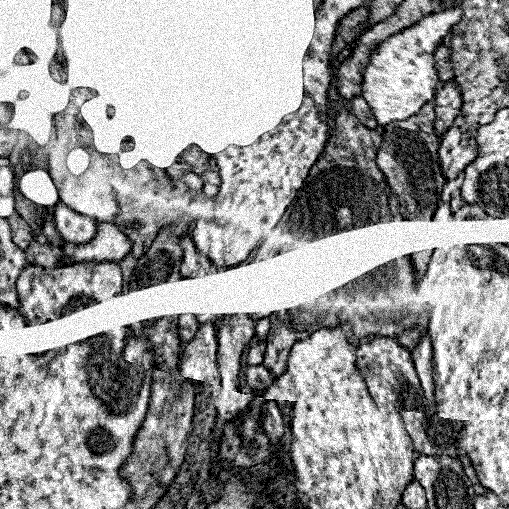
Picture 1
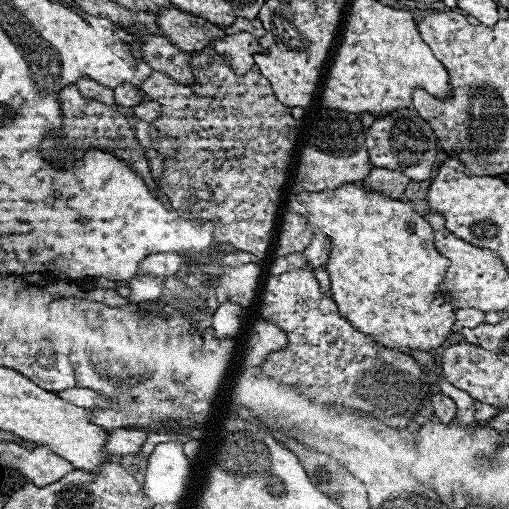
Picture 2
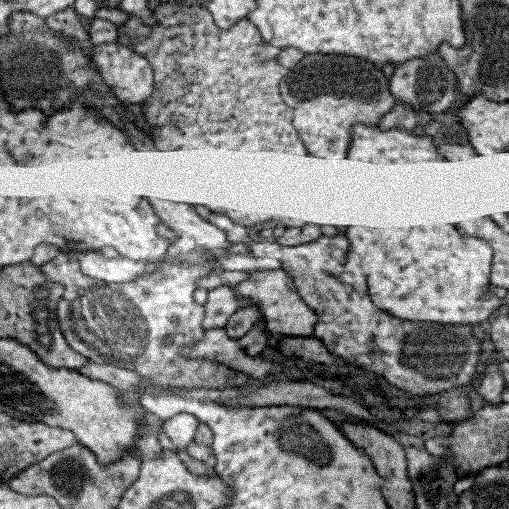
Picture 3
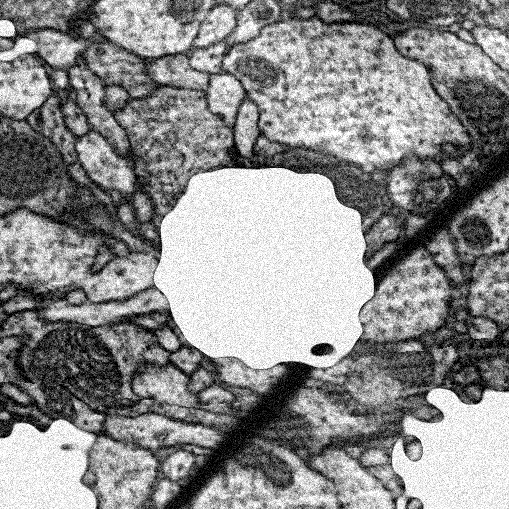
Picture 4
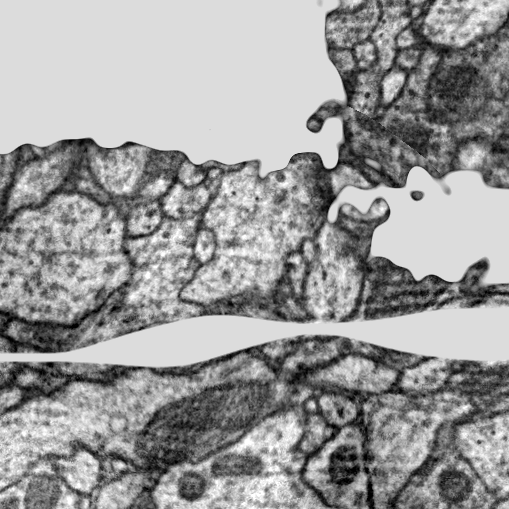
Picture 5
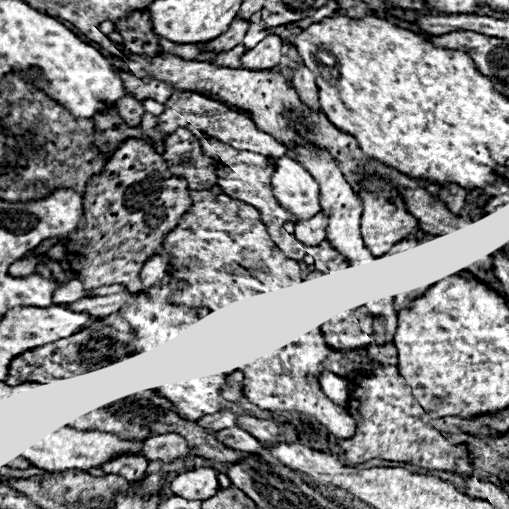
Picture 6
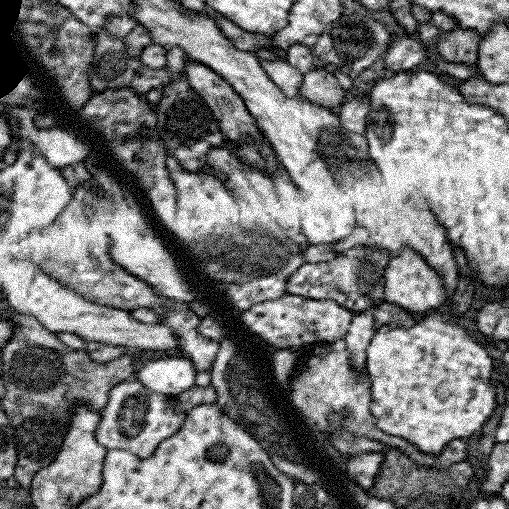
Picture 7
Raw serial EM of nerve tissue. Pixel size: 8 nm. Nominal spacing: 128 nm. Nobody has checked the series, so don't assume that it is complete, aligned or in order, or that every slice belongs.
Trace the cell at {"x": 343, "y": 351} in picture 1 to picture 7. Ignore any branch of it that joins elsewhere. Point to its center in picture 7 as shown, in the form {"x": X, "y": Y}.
{"x": 431, "y": 378}

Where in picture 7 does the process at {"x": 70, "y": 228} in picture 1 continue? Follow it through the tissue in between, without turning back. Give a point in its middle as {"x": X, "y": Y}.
{"x": 171, "y": 374}

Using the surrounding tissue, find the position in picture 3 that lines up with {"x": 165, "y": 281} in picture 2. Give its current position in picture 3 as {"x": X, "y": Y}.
{"x": 169, "y": 252}

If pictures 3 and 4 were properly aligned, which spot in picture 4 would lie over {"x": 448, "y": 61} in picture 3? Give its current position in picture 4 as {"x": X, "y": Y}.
{"x": 441, "y": 152}

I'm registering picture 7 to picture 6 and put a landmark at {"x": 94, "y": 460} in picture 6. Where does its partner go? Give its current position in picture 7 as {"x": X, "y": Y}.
{"x": 52, "y": 317}

